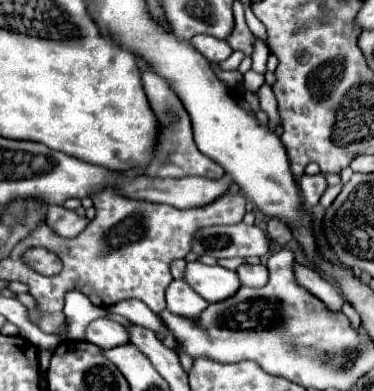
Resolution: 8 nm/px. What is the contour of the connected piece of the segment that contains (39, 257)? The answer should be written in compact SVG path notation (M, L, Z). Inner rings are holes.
M43 247L27 249L23 253L23 261L36 272L45 276L53 276L61 271L61 261L57 259L57 255L53 255L51 251L47 251ZM31 253L33 253L33 260L31 260Z

